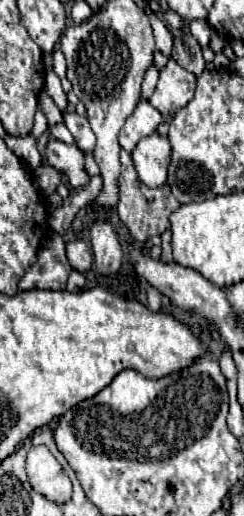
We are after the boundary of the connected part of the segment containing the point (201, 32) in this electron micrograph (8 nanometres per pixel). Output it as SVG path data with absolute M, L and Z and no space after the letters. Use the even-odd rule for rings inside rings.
M193 20L189 24L189 30L191 30L191 36L201 44L201 48L207 48L209 46L209 38L211 38L211 26L207 20Z

